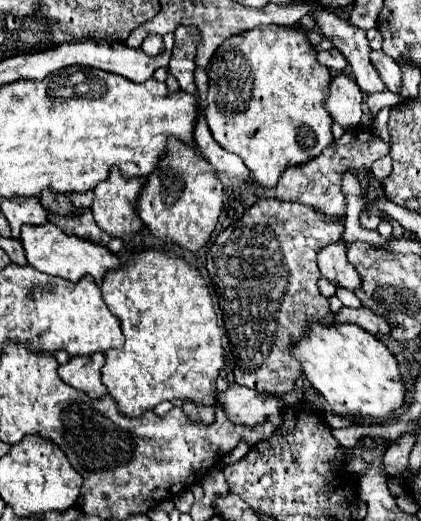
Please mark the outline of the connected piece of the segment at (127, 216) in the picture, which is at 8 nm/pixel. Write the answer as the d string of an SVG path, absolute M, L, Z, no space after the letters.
M113 169L109 179L93 189L95 199L91 211L97 219L97 225L105 233L113 237L125 237L129 233L141 231L135 205L139 193L143 191L143 185L145 179L123 179L119 169Z

